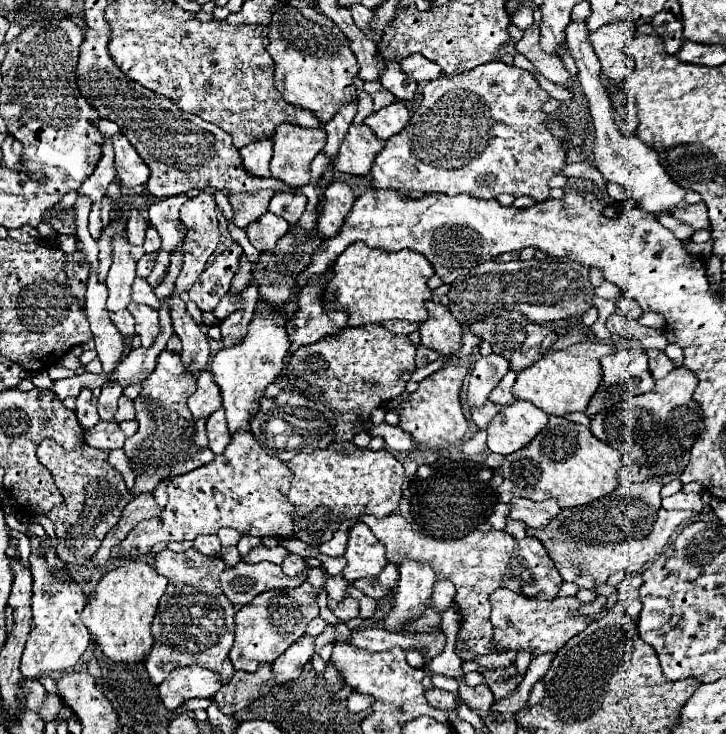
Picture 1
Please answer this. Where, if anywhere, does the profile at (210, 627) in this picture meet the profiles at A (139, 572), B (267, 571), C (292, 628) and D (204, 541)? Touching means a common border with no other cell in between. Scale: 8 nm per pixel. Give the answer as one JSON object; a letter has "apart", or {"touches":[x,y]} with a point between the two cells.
{"A":{"touches":[157,607]},"B":{"touches":[221,587]},"C":{"touches":[232,643]},"D":{"touches":[203,553]}}

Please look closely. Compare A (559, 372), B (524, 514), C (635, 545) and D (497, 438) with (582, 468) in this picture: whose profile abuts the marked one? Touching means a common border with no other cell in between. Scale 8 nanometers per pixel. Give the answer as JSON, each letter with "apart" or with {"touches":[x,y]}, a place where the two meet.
{"A":{"touches":[556,415]},"B":{"touches":[538,501]},"C":{"touches":[593,501]},"D":{"touches":[531,441]}}

